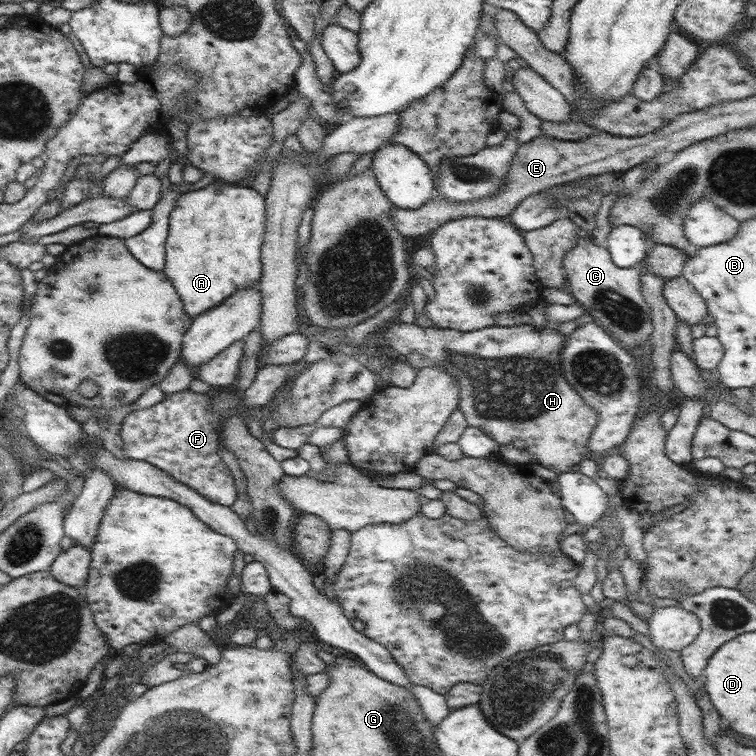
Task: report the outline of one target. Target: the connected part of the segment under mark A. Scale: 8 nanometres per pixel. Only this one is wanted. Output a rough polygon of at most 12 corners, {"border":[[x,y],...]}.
{"border":[[178,195],[164,274],[190,320],[261,283],[265,196]]}

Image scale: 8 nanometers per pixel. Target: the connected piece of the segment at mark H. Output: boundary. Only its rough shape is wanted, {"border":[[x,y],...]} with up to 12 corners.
{"border":[[393,322],[380,344],[460,386],[466,423],[557,477],[599,419],[556,327]]}

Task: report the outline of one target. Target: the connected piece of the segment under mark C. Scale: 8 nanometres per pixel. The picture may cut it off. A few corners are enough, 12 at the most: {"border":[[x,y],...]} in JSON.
{"border":[[586,235],[564,256],[567,289],[628,350],[651,338],[638,267]]}

